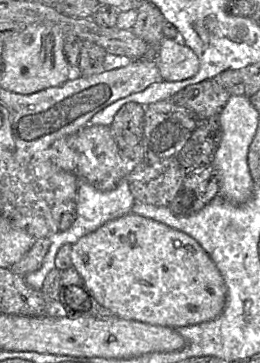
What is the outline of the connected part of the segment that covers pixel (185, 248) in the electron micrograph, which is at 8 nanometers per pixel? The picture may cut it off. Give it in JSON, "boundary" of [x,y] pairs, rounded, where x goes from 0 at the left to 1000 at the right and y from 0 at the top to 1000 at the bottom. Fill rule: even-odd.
{"boundary":[[[515,587],[423,606],[312,653],[277,675],[273,719],[369,829],[469,879],[692,904],[831,879],[869,837],[865,774],[750,658],[631,614]]]}

